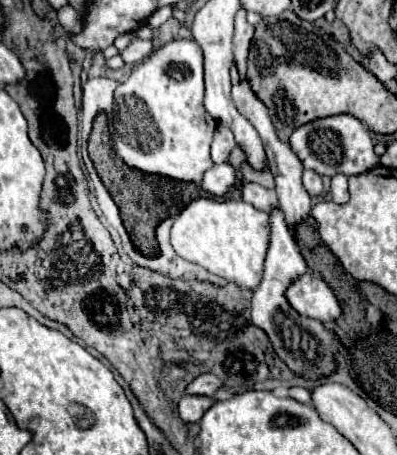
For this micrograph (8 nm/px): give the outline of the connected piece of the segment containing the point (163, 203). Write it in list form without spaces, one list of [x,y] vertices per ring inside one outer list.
[[[99,115],[95,119],[95,125],[93,125],[93,131],[89,137],[89,157],[93,161],[93,167],[99,175],[99,179],[105,183],[107,191],[111,195],[115,195],[113,199],[121,211],[121,219],[125,223],[125,229],[129,231],[129,237],[133,239],[133,243],[137,247],[141,247],[145,253],[151,253],[151,255],[159,255],[159,247],[155,247],[157,245],[157,239],[155,239],[157,223],[161,223],[161,219],[179,215],[181,207],[185,207],[185,203],[207,195],[195,183],[173,181],[173,179],[167,179],[161,175],[147,175],[147,173],[141,173],[127,165],[117,167],[117,157],[113,151],[113,141],[111,141],[111,135],[107,129],[105,115]]]

